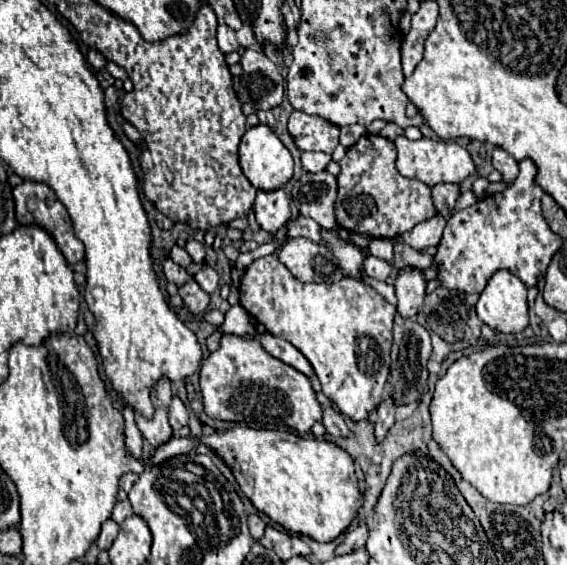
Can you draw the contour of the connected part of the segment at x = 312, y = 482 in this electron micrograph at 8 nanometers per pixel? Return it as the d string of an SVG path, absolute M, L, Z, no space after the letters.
M237 425L201 439L175 435L165 445L157 447L151 461L161 463L169 457L189 453L197 443L205 443L213 449L231 467L241 491L257 507L257 511L265 513L287 531L327 543L337 539L357 517L363 495L359 491L353 459L331 441L305 439L289 431Z

